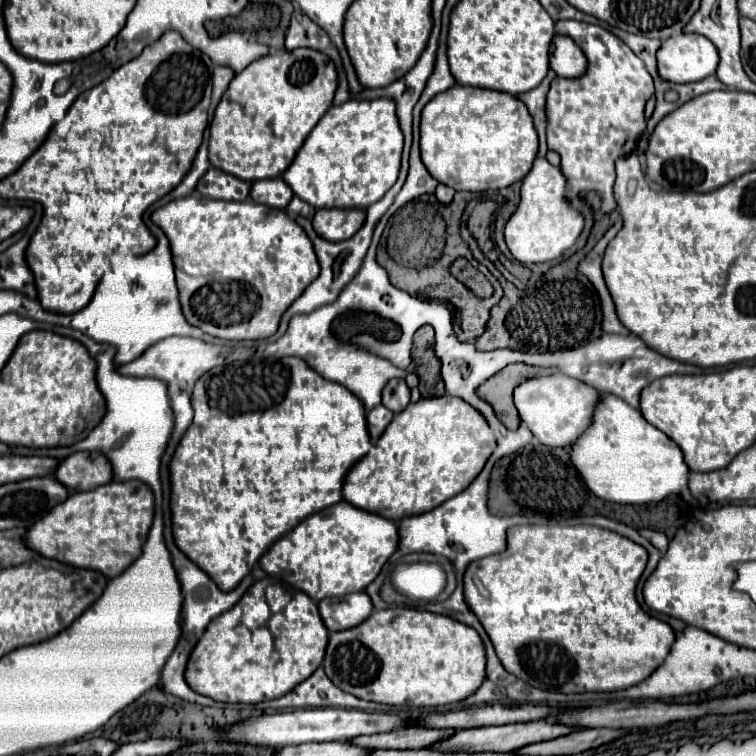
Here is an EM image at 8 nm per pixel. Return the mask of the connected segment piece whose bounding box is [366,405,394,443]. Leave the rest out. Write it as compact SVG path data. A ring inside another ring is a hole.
M384 405L374 407L372 411L366 413L366 423L368 423L368 435L372 439L372 443L384 433L384 429L388 427L388 423L392 421L392 411L388 411Z

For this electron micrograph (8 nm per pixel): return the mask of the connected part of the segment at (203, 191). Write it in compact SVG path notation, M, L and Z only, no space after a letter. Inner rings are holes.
M210 167L206 175L198 181L194 193L210 197L210 199L224 199L224 201L246 201L252 183L244 183L242 179L234 179L232 175L224 175L224 171L216 171Z

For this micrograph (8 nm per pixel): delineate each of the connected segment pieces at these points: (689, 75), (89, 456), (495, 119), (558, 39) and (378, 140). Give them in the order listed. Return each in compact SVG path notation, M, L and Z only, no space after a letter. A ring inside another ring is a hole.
M680 33L662 43L656 53L658 75L668 83L692 83L714 75L718 51L704 35Z
M74 453L60 461L54 473L56 481L60 481L70 493L90 491L100 487L102 483L112 481L110 463L100 453Z
M454 85L434 95L422 109L420 159L438 183L454 191L488 191L510 187L532 167L538 135L526 105L502 91Z
M556 35L552 39L552 53L550 53L550 67L556 71L560 77L576 77L584 73L586 67L586 57L580 47L572 41L572 37L566 35Z
M350 99L324 113L296 153L296 159L284 171L282 179L296 197L314 209L368 209L396 183L402 145L404 137L396 123L396 107L390 99ZM382 159L386 159L384 177L380 173Z

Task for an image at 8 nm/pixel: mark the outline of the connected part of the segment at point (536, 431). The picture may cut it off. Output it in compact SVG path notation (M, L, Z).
M548 375L528 379L514 391L514 405L520 413L520 419L528 425L532 435L548 447L564 447L570 445L584 427L588 427L592 419L592 411L598 403L598 393L594 387L586 383L578 383L566 375Z

